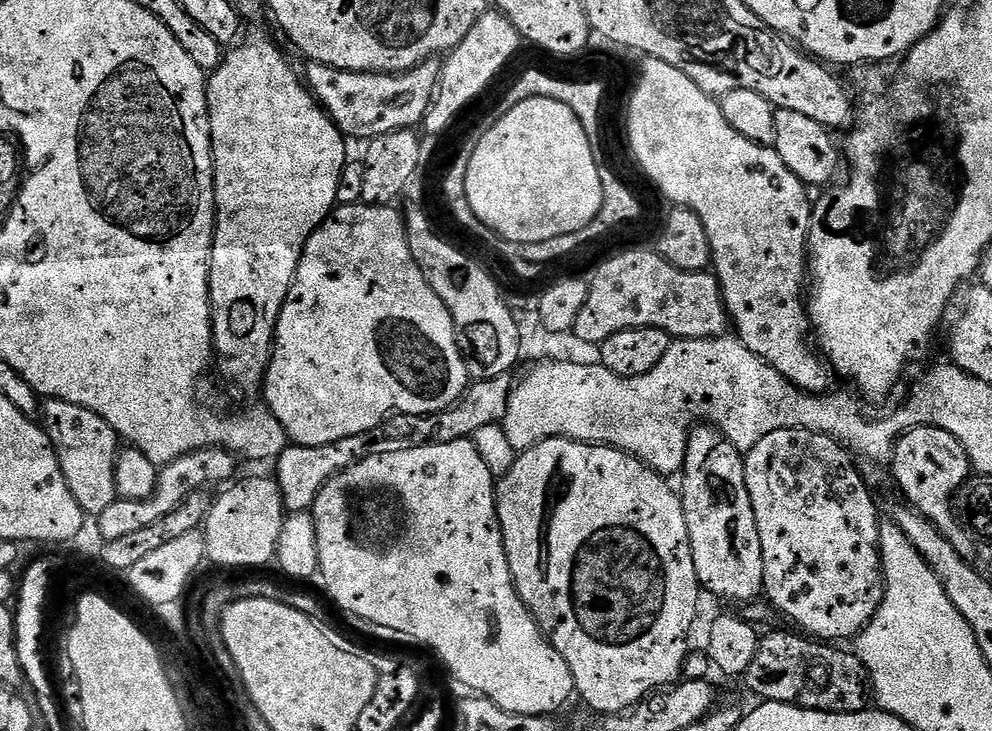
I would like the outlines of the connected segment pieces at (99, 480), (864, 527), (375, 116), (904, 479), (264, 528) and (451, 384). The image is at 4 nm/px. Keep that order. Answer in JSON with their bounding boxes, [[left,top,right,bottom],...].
[[42,399,122,518],[744,428,884,642],[306,59,441,142],[890,426,973,557],[202,475,286,568],[262,206,470,448]]

